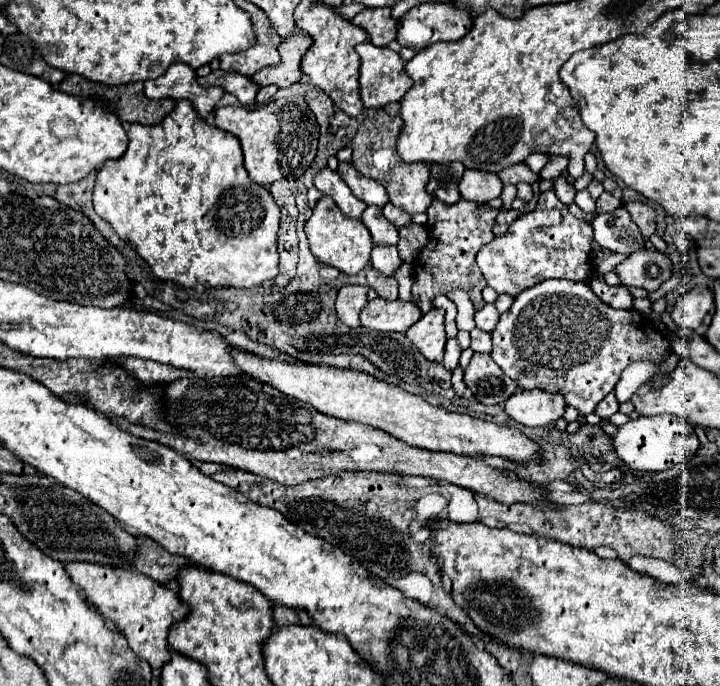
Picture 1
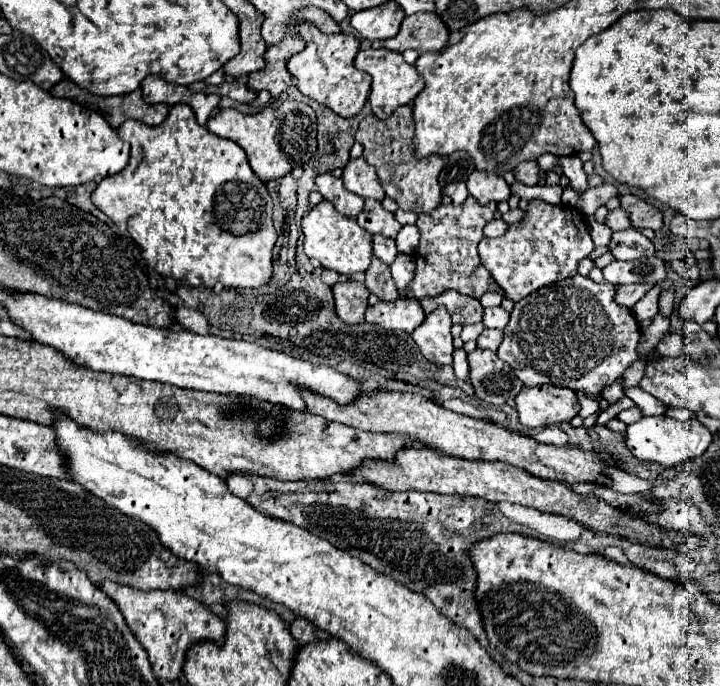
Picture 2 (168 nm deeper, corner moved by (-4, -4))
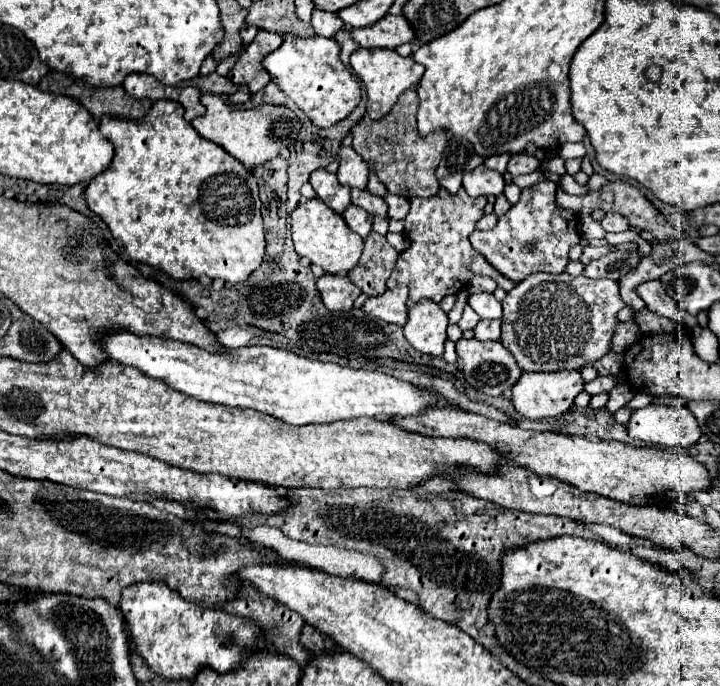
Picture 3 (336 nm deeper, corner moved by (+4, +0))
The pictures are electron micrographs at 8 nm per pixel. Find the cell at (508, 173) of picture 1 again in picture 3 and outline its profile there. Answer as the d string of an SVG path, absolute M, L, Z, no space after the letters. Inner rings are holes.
M514 154L508 162L508 172L512 176L518 174L530 174L534 170L540 168L540 160L536 156L528 156L528 154Z

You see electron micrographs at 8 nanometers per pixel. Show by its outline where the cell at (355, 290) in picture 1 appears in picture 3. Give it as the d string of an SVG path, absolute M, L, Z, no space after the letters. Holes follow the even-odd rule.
M324 274L316 280L316 288L328 310L352 310L354 300L360 296L360 288L356 288L346 276Z

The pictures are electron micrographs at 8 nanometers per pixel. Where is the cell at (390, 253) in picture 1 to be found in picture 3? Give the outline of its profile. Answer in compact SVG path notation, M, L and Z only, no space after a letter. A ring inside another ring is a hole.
M350 204L344 212L342 212L344 222L348 224L348 228L360 236L366 236L372 230L372 218L368 212L364 212L360 206Z

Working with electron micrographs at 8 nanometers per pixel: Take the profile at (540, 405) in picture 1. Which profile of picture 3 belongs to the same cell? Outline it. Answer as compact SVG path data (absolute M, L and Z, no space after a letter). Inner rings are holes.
M558 370L558 372L524 372L516 386L512 388L512 404L522 418L540 420L564 414L574 398L584 390L584 380L580 370Z

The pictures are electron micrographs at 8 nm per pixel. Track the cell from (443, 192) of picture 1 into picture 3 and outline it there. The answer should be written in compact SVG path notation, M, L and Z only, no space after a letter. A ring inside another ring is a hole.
M464 138L450 140L450 144L444 150L444 158L436 170L440 186L444 186L450 194L456 194L458 188L462 186L464 172L474 170L482 162L484 158L472 150L468 140Z

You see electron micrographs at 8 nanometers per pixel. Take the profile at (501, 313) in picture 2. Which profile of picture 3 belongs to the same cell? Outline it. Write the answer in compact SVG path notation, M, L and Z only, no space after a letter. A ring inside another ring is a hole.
M486 292L472 294L468 304L478 312L480 318L502 318L502 306L494 298L494 294L486 294Z

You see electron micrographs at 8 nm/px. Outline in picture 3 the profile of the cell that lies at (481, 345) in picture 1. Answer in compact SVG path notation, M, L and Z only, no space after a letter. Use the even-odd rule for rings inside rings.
M480 320L474 328L478 340L500 340L500 320Z

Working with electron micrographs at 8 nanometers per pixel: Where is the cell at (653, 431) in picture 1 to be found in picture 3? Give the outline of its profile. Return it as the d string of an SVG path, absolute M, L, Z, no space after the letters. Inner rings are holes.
M650 404L634 410L626 428L632 438L654 446L690 448L700 438L700 426L686 406Z

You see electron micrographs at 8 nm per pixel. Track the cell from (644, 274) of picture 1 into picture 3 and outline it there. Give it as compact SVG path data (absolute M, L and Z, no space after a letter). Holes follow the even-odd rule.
M608 252L598 260L592 260L584 266L586 278L610 278L618 280L628 270L632 270L640 262L638 252Z

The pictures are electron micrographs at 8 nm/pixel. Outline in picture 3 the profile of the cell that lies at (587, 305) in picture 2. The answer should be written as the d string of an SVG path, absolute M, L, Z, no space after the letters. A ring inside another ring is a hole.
M532 274L518 282L502 300L502 342L516 358L524 372L552 372L552 370L580 370L610 352L610 340L616 330L616 312L624 308L618 292L618 282L590 280L584 276L562 274Z

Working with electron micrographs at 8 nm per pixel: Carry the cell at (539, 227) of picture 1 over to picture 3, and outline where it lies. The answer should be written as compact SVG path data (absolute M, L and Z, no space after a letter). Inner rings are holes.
M542 180L532 188L524 188L520 200L498 218L498 224L492 230L474 230L470 234L470 242L500 274L520 282L534 272L564 272L570 262L568 250L580 242L580 232L576 214L572 210L562 210L556 204L556 184ZM528 244L534 244L534 248L528 248Z

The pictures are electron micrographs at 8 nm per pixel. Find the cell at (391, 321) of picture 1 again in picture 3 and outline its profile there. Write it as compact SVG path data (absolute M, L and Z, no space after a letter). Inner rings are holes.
M396 286L392 290L386 290L380 296L368 298L362 306L362 310L374 318L380 318L384 322L392 322L398 326L406 324L406 298L408 298L408 288L406 286Z

